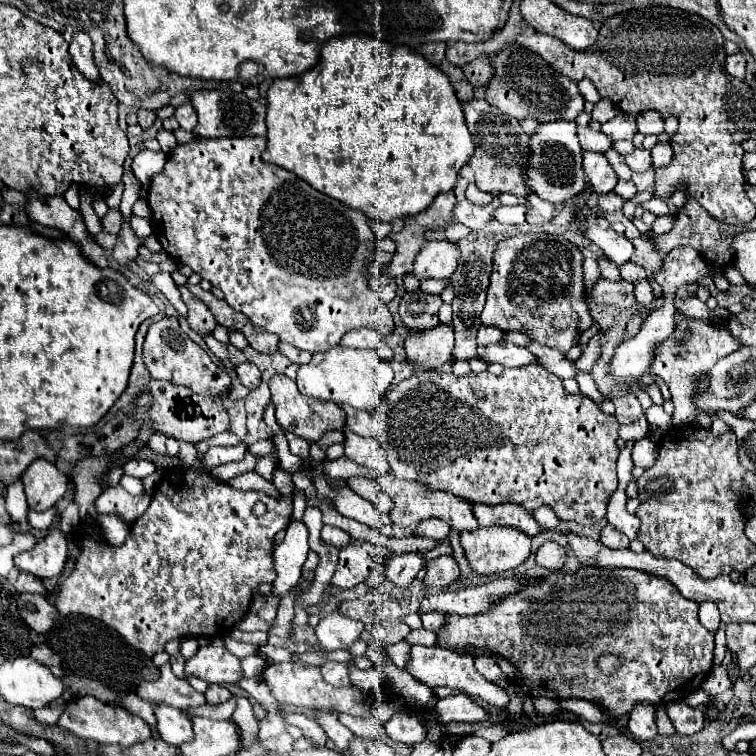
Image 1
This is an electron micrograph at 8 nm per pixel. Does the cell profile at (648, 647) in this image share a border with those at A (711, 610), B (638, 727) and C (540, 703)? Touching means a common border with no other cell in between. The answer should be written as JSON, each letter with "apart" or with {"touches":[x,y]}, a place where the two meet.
{"A":{"touches":[701,622]},"B":{"touches":[645,703]},"C":{"touches":[546,696]}}

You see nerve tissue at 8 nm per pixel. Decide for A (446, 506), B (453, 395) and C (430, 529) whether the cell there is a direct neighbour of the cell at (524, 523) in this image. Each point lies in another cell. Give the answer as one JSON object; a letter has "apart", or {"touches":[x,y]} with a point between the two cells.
{"A":{"touches":[474,515]},"B":{"touches":[502,503]},"C":"apart"}

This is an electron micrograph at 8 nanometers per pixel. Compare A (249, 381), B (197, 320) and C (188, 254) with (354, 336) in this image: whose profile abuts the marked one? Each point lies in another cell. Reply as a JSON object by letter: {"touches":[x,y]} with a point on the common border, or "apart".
{"A":"apart","B":"apart","C":{"touches":[360,327]}}

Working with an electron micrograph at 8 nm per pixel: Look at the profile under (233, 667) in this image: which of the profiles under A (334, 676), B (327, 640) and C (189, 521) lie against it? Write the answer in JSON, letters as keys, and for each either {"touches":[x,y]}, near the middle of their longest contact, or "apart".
{"A":"apart","B":"apart","C":{"touches":[215,637]}}

